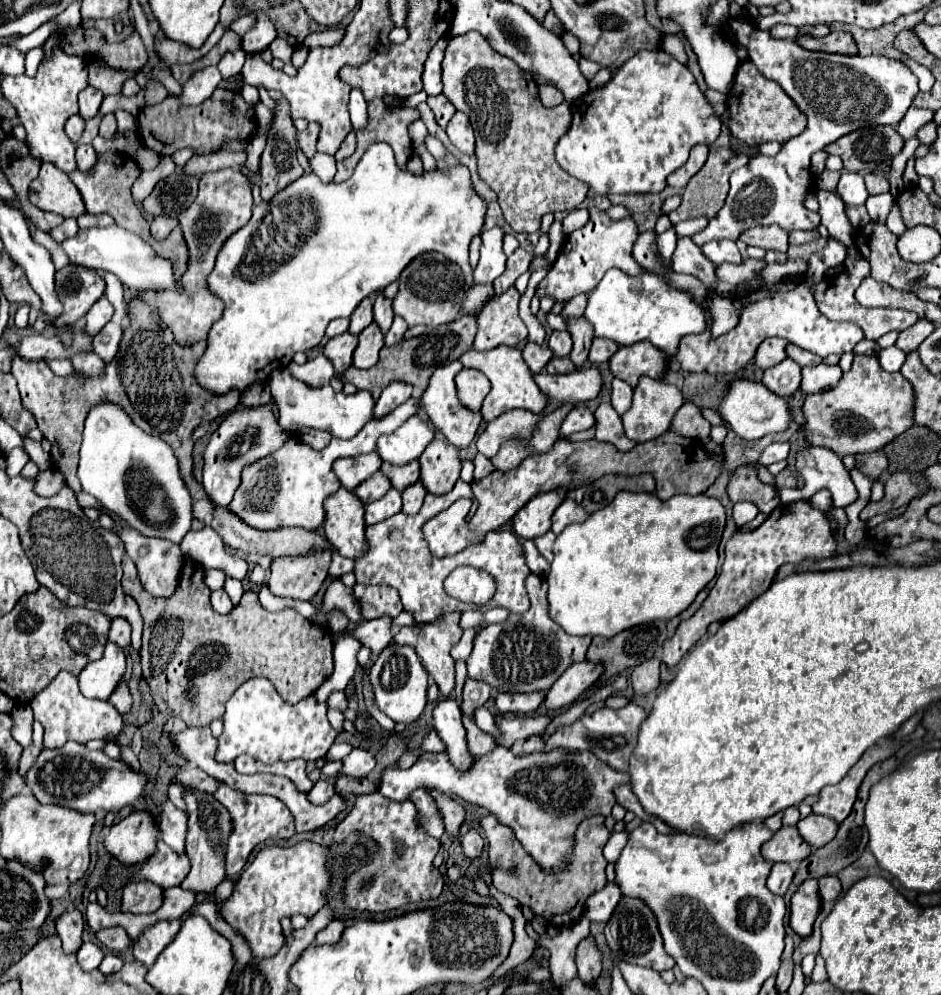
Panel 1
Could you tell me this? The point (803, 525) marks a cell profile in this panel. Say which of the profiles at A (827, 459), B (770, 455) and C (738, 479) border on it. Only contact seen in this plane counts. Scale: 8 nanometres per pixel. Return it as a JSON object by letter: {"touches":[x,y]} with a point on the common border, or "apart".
{"A":{"touches":[795,501]},"B":"apart","C":{"touches":[774,508]}}

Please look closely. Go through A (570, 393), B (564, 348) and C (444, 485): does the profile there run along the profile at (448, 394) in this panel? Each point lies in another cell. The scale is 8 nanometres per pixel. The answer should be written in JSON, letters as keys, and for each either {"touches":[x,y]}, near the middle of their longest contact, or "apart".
{"A":"apart","B":"apart","C":{"touches":[450,443]}}

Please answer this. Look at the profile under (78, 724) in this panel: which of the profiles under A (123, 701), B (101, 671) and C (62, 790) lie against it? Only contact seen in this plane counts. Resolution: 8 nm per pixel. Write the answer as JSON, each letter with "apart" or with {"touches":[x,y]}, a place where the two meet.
{"A":{"touches":[114,707]},"B":{"touches":[85,695]},"C":{"touches":[63,745]}}

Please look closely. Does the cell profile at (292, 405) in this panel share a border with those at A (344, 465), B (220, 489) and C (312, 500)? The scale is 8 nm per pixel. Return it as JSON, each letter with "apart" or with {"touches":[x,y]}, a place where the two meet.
{"A":"apart","B":{"touches":[279,425]},"C":{"touches":[355,435]}}

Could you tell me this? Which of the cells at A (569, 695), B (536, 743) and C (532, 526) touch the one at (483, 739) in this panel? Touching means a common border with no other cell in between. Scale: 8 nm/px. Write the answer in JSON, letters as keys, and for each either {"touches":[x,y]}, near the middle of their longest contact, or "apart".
{"A":"apart","B":"apart","C":"apart"}

